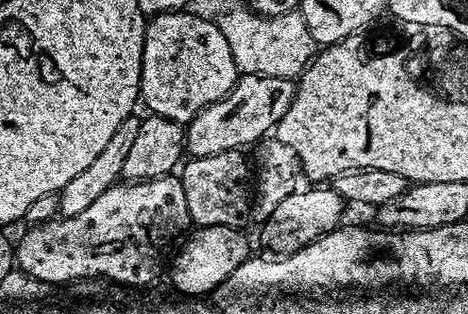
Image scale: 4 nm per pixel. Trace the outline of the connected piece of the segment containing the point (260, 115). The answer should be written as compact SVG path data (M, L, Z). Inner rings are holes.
M241 73L235 87L223 99L211 103L185 130L185 151L189 157L219 155L219 151L244 150L245 145L256 146L274 128L275 122L287 115L297 90L294 78L264 77L254 73Z

